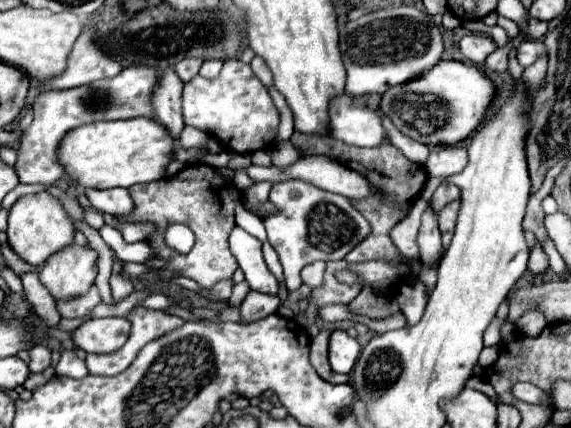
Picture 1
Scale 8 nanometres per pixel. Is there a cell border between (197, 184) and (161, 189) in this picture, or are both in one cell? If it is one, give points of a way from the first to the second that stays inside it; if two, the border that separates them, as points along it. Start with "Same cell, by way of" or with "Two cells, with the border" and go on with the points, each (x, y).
Same cell, by way of (179, 186)

